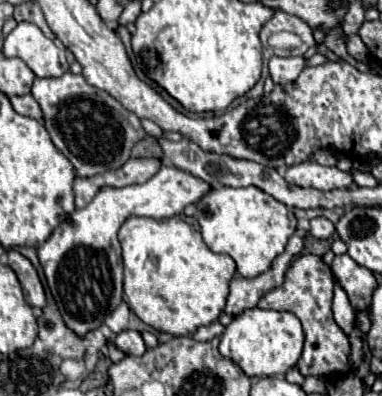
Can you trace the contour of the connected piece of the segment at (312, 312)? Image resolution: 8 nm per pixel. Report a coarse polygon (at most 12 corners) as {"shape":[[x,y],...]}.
{"shape":[[298,255],[258,307],[290,311],[306,335],[302,375],[340,377],[350,341],[332,315],[334,275]]}

